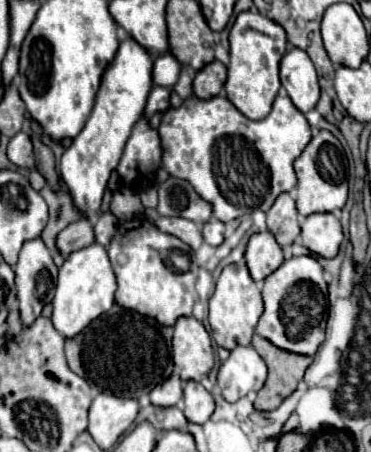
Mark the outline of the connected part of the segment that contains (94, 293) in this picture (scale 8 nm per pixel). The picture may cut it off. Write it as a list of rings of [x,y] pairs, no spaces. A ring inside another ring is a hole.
[[[93,243],[85,249],[79,249],[65,257],[63,267],[59,269],[59,279],[55,287],[55,299],[53,299],[53,327],[65,337],[73,339],[87,327],[87,323],[95,321],[103,311],[109,311],[113,307],[113,293],[115,293],[115,275],[107,257],[105,247]]]

